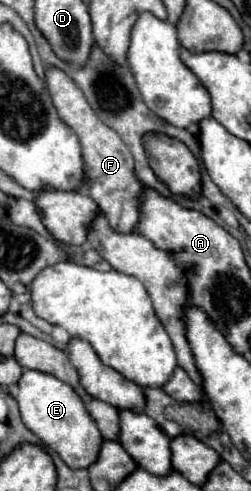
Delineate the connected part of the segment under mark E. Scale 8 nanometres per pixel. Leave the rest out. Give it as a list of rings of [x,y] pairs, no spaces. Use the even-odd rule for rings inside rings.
[[[24,369],[22,377],[18,379],[16,401],[26,427],[34,431],[34,435],[38,435],[44,445],[54,449],[68,467],[86,469],[96,461],[102,435],[96,423],[90,419],[84,403],[70,385],[62,383],[54,375],[34,369]]]

